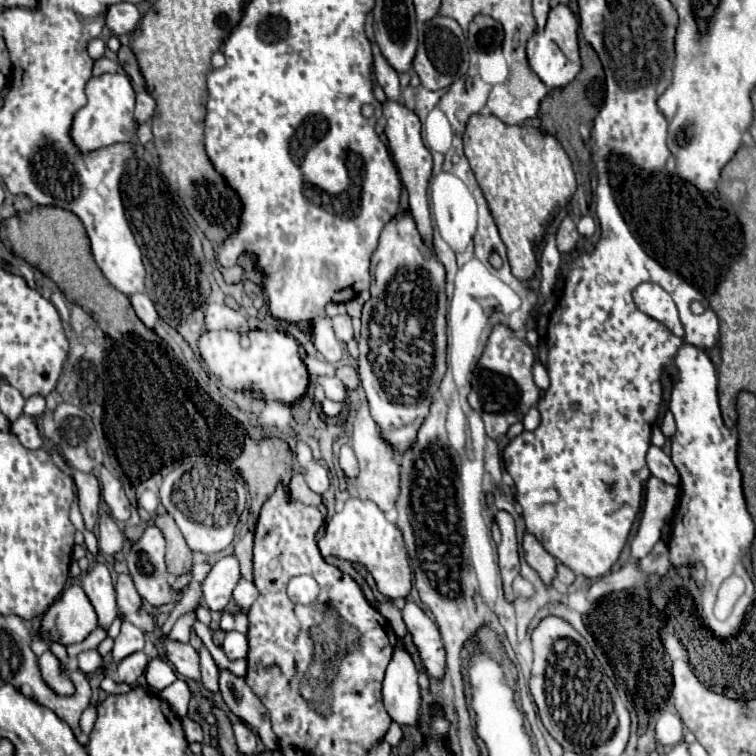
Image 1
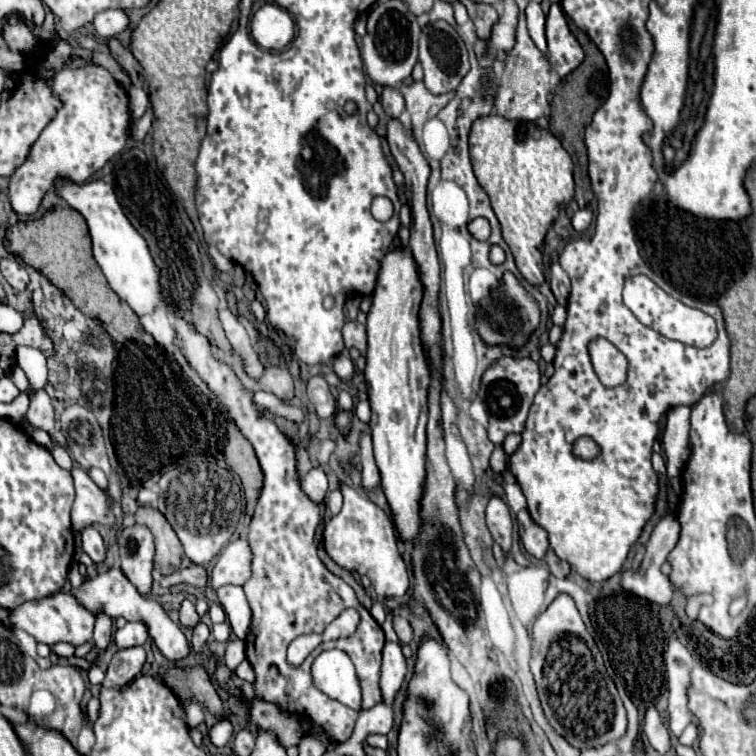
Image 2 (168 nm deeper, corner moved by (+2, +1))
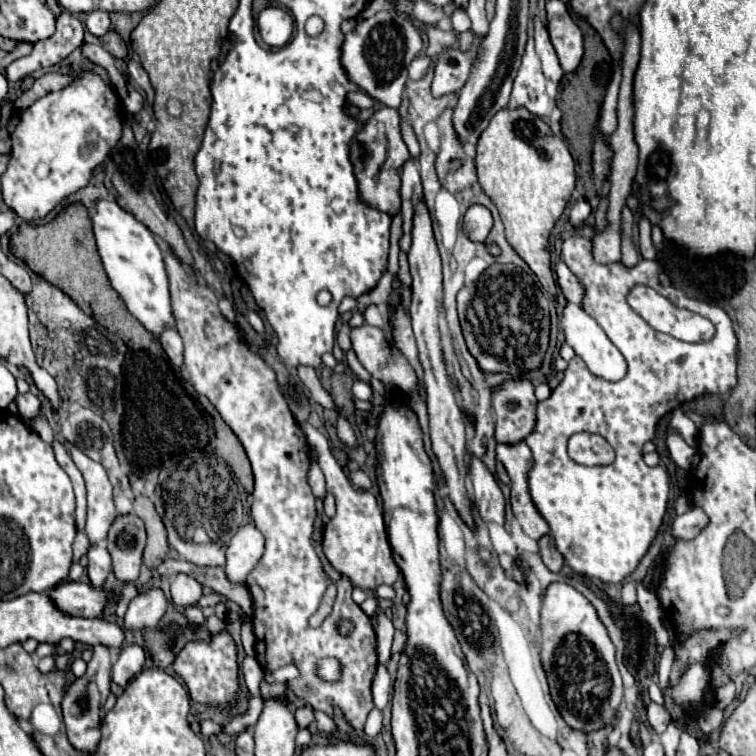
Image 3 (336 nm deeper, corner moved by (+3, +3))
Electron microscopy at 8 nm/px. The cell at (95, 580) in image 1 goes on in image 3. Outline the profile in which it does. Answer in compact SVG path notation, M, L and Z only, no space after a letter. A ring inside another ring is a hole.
M97 645L97 647L93 647L93 659L87 663L85 675L77 677L73 683L69 683L65 687L65 695L61 701L67 737L69 737L69 743L77 751L89 753L89 755L95 753L99 739L101 739L99 727L105 717L103 705L105 705L105 699L109 693L111 693L111 651L103 645Z

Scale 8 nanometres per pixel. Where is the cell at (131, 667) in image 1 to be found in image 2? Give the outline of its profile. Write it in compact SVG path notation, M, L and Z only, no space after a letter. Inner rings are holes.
M142 647L118 649L106 669L106 679L102 681L102 685L114 689L124 687L140 673L144 661L146 661L146 651Z

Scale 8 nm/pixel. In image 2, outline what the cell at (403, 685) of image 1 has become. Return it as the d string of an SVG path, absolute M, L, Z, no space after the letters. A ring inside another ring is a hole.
M386 641L386 647L382 651L382 673L380 673L380 691L382 701L386 705L394 703L404 679L406 679L406 657L402 655L398 643Z

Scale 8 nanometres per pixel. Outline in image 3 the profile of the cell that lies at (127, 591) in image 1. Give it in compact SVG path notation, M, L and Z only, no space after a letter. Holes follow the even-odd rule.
M67 581L47 591L57 609L71 617L99 617L107 605L107 591L87 583Z

